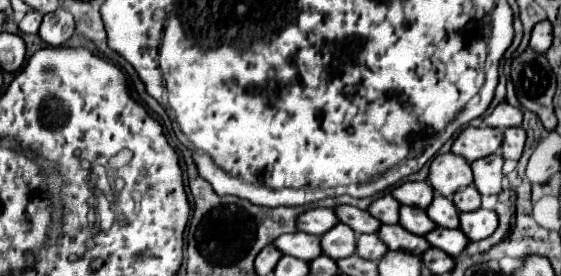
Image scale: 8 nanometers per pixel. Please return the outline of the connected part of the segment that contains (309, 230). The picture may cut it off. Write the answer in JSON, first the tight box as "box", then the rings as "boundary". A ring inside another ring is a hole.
{"box":[298,208,338,236],"boundary":[[[312,208],[308,212],[304,212],[298,220],[298,230],[306,232],[306,234],[316,234],[322,236],[326,234],[330,228],[334,228],[338,224],[338,216],[332,208]]]}

